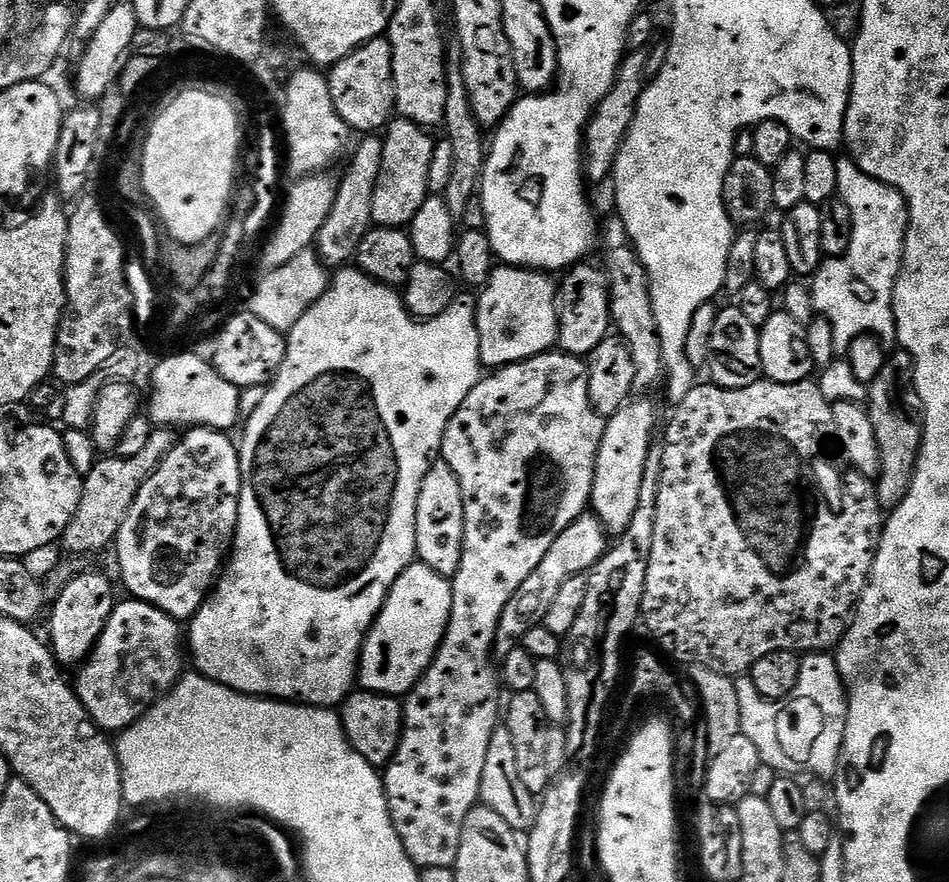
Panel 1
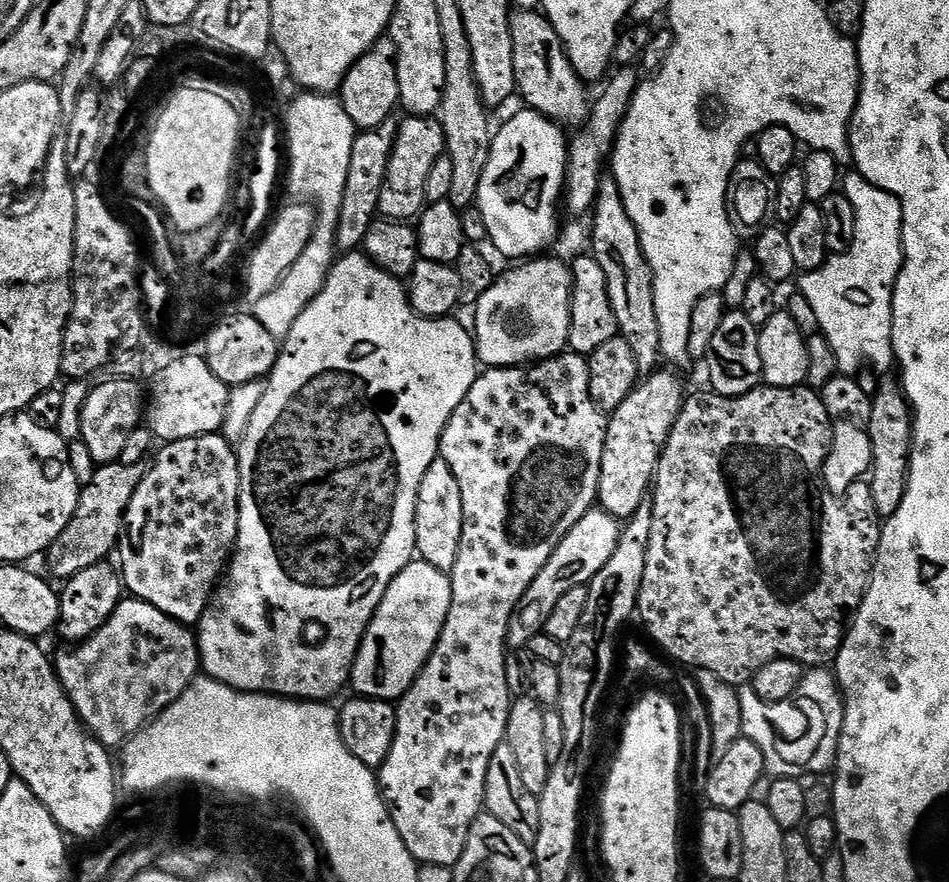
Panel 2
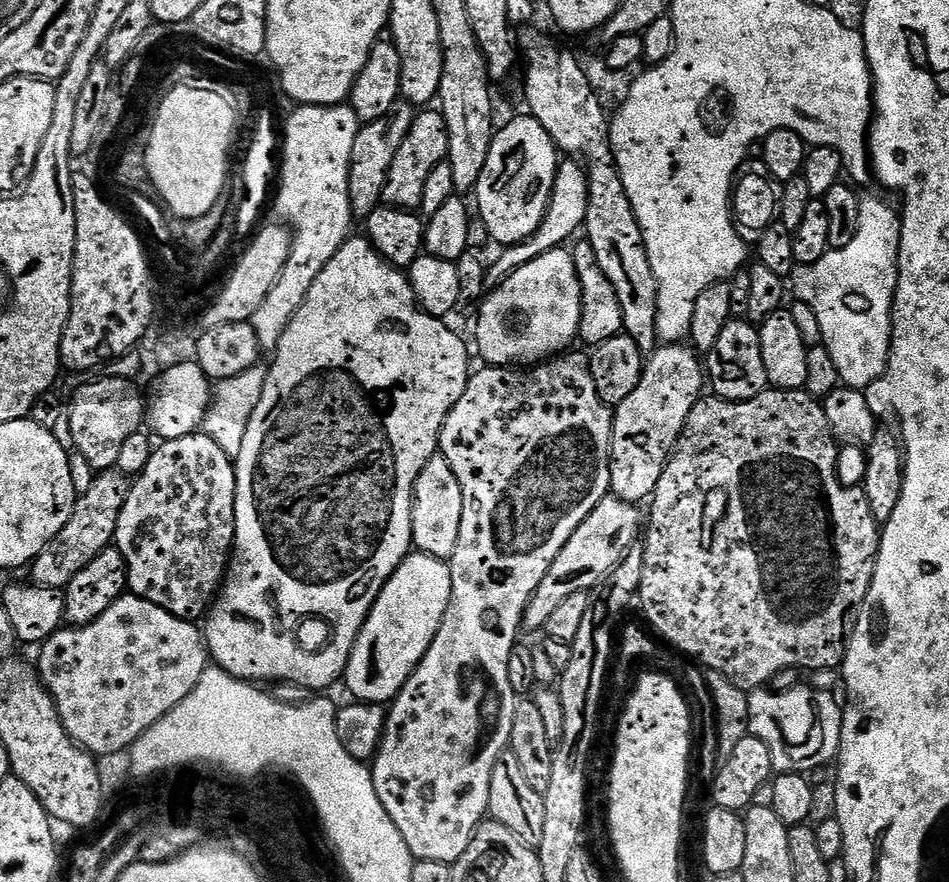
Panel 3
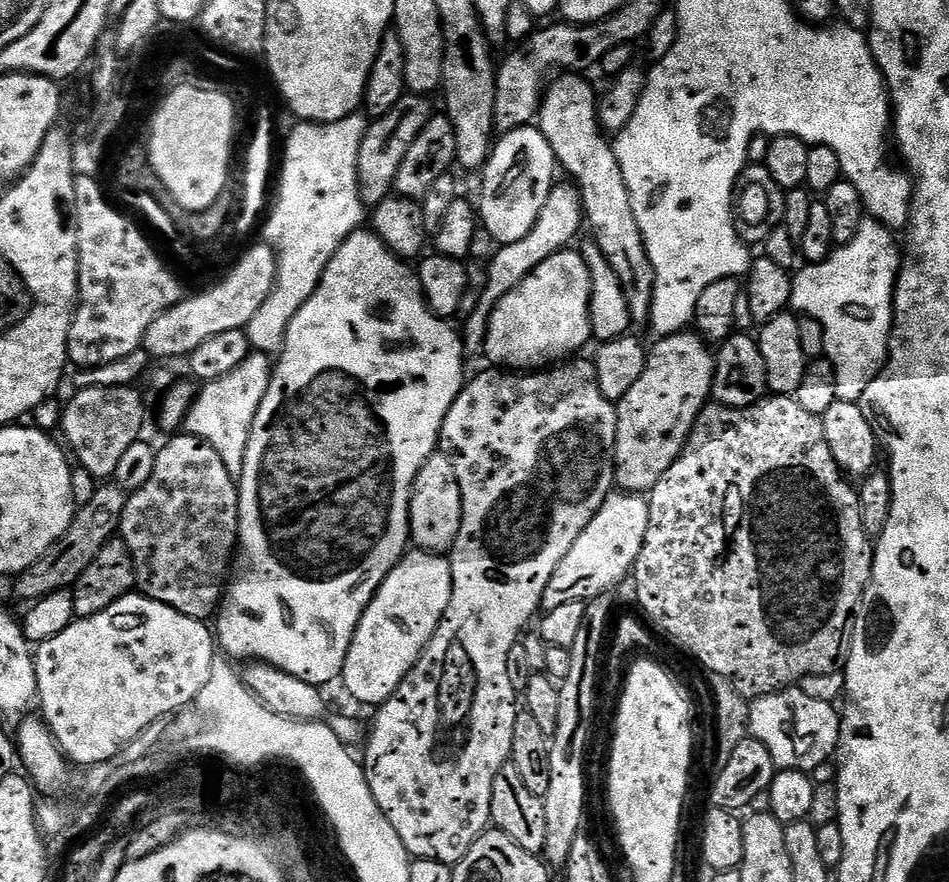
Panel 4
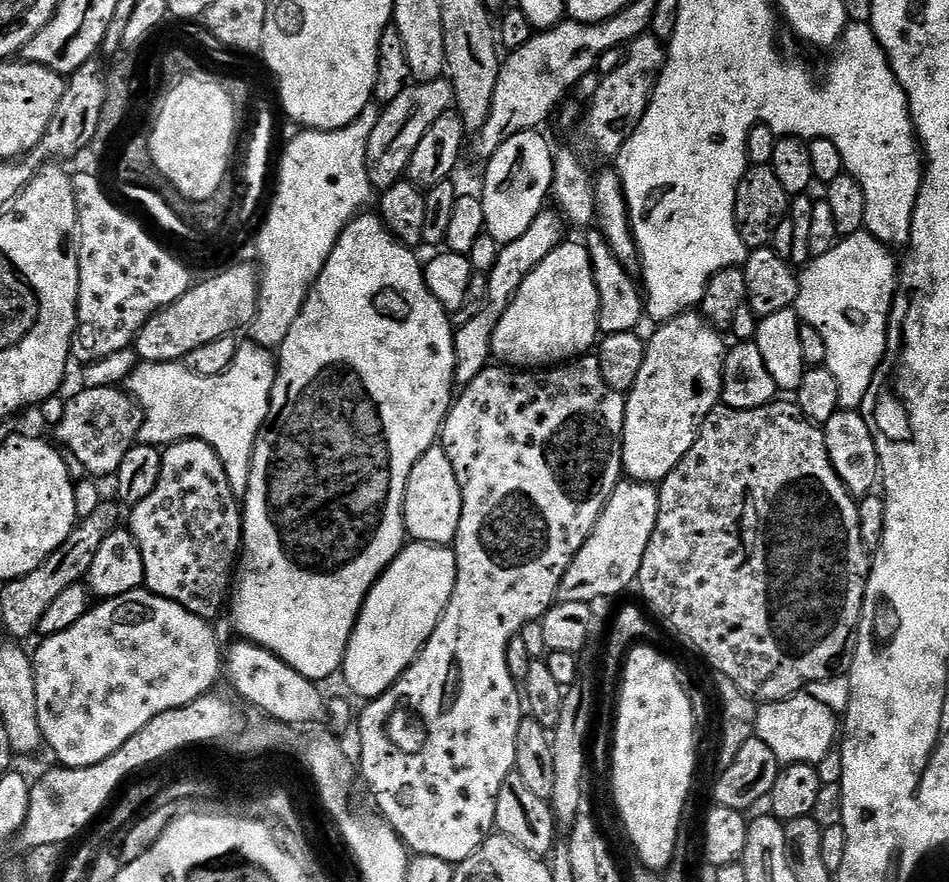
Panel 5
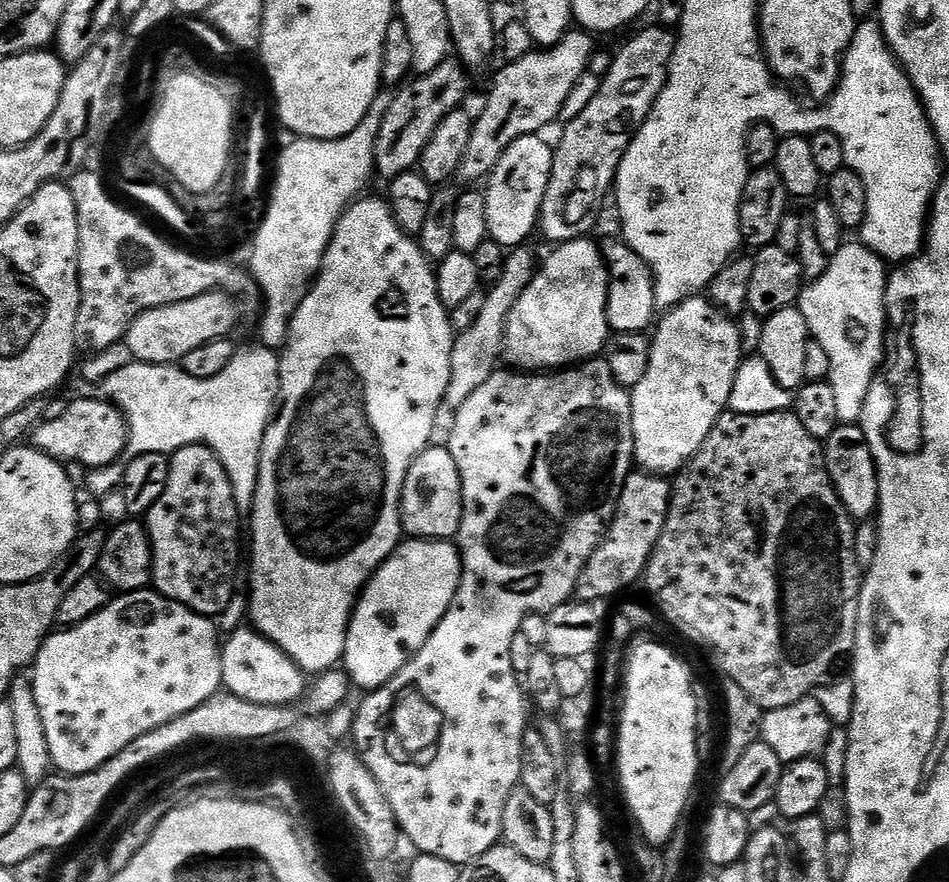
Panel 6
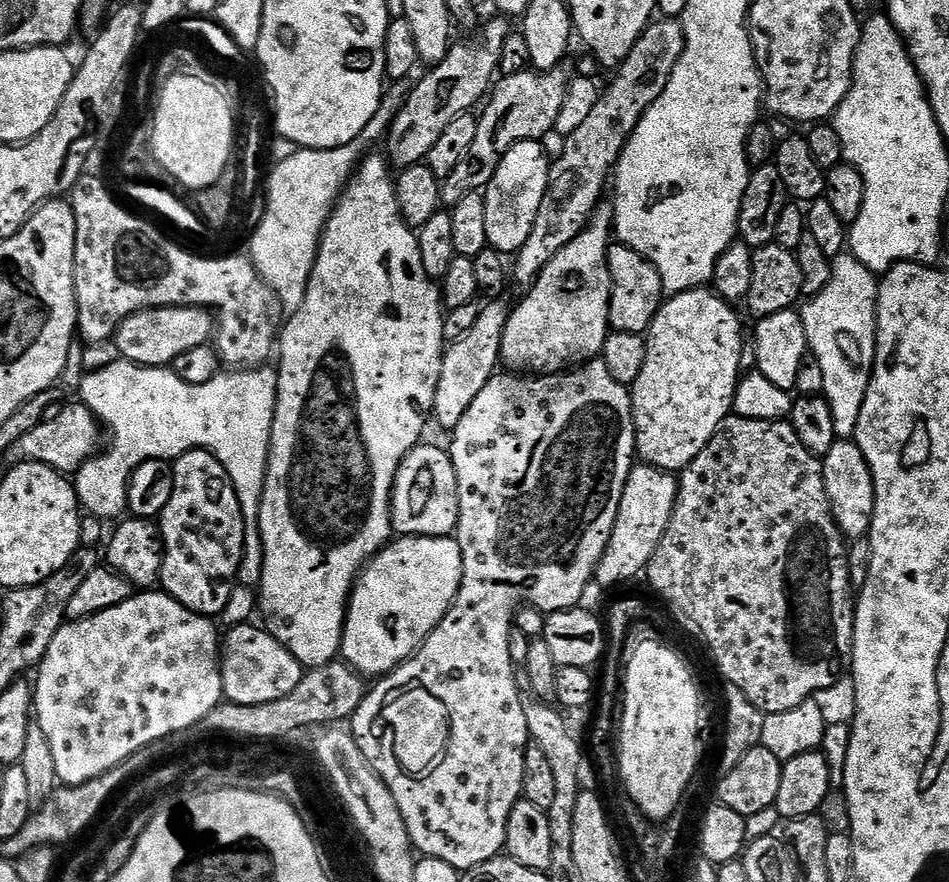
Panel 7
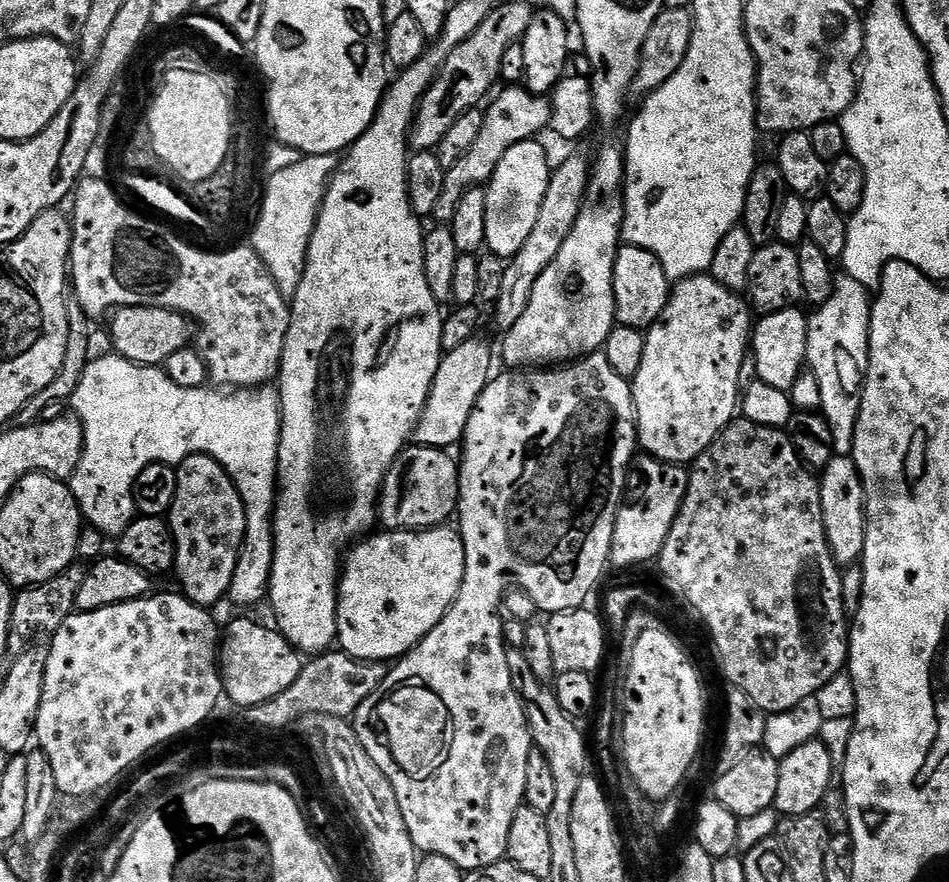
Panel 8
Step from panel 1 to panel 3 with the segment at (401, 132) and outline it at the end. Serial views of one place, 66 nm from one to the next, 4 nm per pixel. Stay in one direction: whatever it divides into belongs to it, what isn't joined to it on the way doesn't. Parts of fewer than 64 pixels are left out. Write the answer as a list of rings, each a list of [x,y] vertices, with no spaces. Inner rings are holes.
[[[439,110],[417,111],[416,118],[406,136],[406,142],[398,146],[398,155],[390,166],[390,174],[384,187],[383,203],[393,208],[416,210],[423,205],[426,194],[426,178],[448,159],[450,134],[446,130],[446,118]]]

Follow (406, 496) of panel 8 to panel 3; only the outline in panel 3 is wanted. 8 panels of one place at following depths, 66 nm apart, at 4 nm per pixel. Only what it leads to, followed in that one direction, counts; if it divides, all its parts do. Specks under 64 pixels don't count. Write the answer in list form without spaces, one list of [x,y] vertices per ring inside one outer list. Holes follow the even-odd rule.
[[[437,454],[428,459],[412,491],[412,543],[415,551],[451,561],[458,546],[458,530],[462,530],[462,486],[458,486],[450,462]]]

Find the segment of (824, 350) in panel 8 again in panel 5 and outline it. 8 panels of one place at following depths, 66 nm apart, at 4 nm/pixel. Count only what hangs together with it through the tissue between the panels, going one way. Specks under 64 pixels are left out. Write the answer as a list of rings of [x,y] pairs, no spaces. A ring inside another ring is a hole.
[[[861,230],[853,236],[837,239],[825,256],[815,257],[799,273],[800,289],[794,311],[803,323],[814,326],[814,330],[822,334],[822,342],[826,342],[826,367],[838,381],[838,398],[844,410],[859,409],[888,349],[888,315],[892,313],[892,299],[896,296],[898,283],[898,260],[888,252],[891,252],[889,245],[871,236],[867,230]]]

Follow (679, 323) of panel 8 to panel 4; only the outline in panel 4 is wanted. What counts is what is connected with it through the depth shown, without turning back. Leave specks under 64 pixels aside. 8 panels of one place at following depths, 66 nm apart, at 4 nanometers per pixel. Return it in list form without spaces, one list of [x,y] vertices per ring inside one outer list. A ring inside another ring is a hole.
[[[692,330],[675,332],[672,336],[666,336],[655,341],[657,344],[650,348],[648,352],[648,361],[646,362],[646,370],[642,374],[642,378],[638,378],[638,382],[634,382],[633,389],[630,394],[626,394],[616,404],[616,413],[618,414],[618,434],[616,435],[616,484],[623,491],[639,492],[641,494],[651,493],[652,487],[660,481],[662,474],[666,474],[666,470],[670,470],[670,466],[678,459],[680,453],[684,451],[684,443],[688,440],[688,435],[692,433],[694,422],[698,418],[698,414],[709,403],[710,397],[714,392],[716,382],[716,357],[713,349],[709,347],[703,336]]]

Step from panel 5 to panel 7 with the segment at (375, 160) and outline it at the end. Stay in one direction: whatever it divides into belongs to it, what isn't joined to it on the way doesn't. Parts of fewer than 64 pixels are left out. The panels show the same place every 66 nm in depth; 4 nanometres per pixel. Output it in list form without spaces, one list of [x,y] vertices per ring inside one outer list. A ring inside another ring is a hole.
[[[495,19],[485,26],[481,40],[472,40],[469,44],[453,43],[444,61],[429,67],[425,71],[428,73],[413,83],[412,92],[388,128],[386,159],[393,169],[425,163],[446,126],[450,126],[458,114],[472,112],[475,104],[479,105],[489,95],[494,84],[492,75],[497,75],[500,66],[502,42],[506,42],[510,31],[507,19]]]

